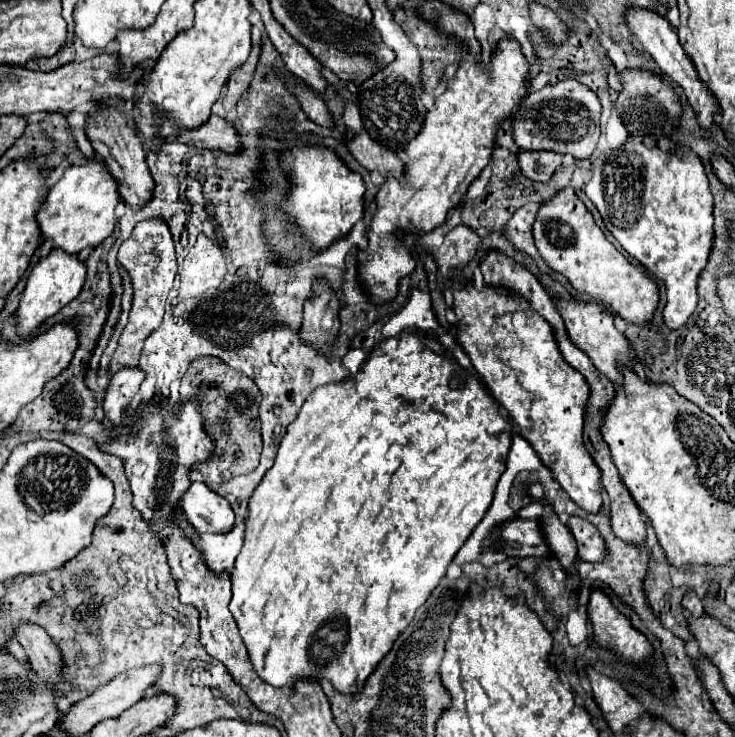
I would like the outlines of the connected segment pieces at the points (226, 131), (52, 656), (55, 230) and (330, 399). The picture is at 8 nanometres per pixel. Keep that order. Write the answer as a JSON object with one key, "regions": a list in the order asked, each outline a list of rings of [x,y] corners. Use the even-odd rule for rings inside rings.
{"regions":[[[[211,114],[207,124],[201,124],[199,128],[195,128],[195,132],[181,132],[177,138],[177,142],[183,142],[183,144],[191,144],[195,148],[209,148],[209,150],[225,150],[225,152],[237,152],[239,150],[239,140],[237,140],[237,132],[235,128]]],[[[23,620],[15,628],[15,638],[27,652],[33,668],[37,670],[37,674],[41,678],[55,680],[59,676],[59,664],[61,664],[59,650],[53,646],[51,638],[47,636],[47,632],[41,626]]],[[[99,162],[69,166],[61,180],[49,190],[37,212],[41,240],[53,242],[53,248],[61,248],[67,254],[79,254],[83,248],[95,248],[113,232],[117,224],[117,218],[113,218],[117,202],[117,182],[101,170]]],[[[403,330],[401,334],[387,338],[375,348],[365,366],[343,382],[317,388],[301,406],[295,422],[287,428],[275,456],[275,464],[265,472],[261,484],[249,498],[249,516],[245,520],[245,544],[231,570],[233,600],[229,604],[231,614],[237,620],[241,638],[249,650],[249,660],[259,678],[275,688],[293,686],[299,680],[329,680],[337,692],[355,694],[363,690],[367,676],[379,666],[379,660],[387,656],[391,644],[399,638],[399,632],[415,618],[419,606],[423,606],[439,580],[445,576],[459,548],[467,542],[473,528],[483,520],[489,510],[499,476],[505,472],[505,460],[511,446],[513,424],[501,416],[499,406],[485,392],[473,374],[453,364],[445,354],[435,354],[417,332]]]]}

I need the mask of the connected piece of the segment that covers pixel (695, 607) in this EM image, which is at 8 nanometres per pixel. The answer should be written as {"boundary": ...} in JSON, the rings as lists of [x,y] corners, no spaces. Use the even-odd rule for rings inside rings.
{"boundary":[[[689,592],[685,598],[683,598],[683,606],[691,612],[691,618],[701,618],[703,616],[703,606],[701,606],[701,600],[695,596],[695,592]]]}

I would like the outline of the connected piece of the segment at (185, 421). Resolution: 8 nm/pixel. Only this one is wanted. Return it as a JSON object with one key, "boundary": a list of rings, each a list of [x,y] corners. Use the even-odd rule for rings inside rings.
{"boundary":[[[167,402],[163,408],[151,410],[149,404],[143,406],[141,418],[145,426],[141,428],[139,438],[119,438],[121,426],[113,426],[109,420],[101,420],[107,430],[113,432],[113,442],[109,446],[101,446],[101,450],[119,456],[125,462],[125,474],[131,482],[133,504],[141,510],[145,520],[153,518],[169,518],[169,512],[179,508],[179,498],[191,484],[187,480],[187,472],[201,460],[207,460],[213,452],[213,440],[203,432],[203,418],[199,414],[199,402],[187,402],[183,406],[175,406]]]}

